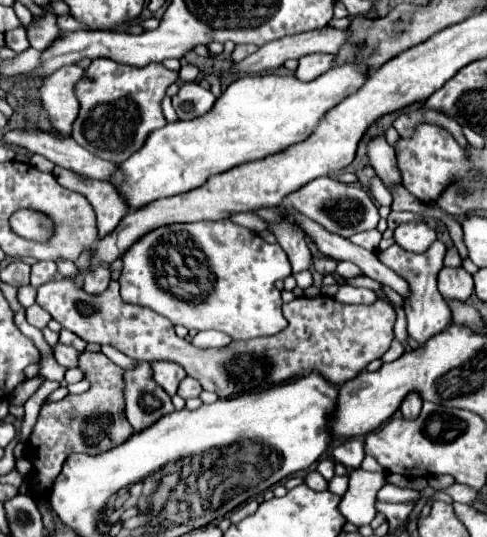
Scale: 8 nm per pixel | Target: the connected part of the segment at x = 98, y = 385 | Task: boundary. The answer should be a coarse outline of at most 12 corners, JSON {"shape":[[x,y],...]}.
{"shape":[[81,352],[91,388],[41,408],[25,458],[45,496],[73,452],[125,442],[123,368]]}

